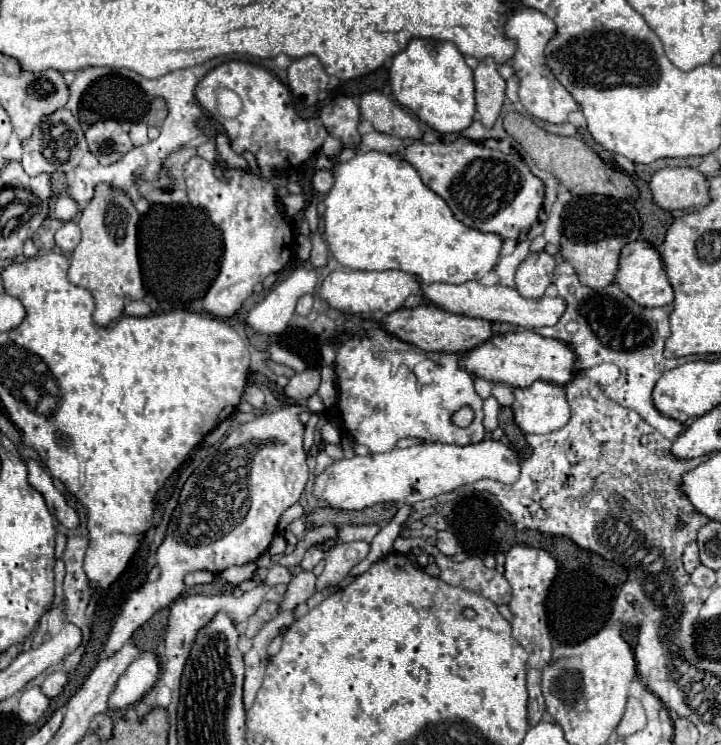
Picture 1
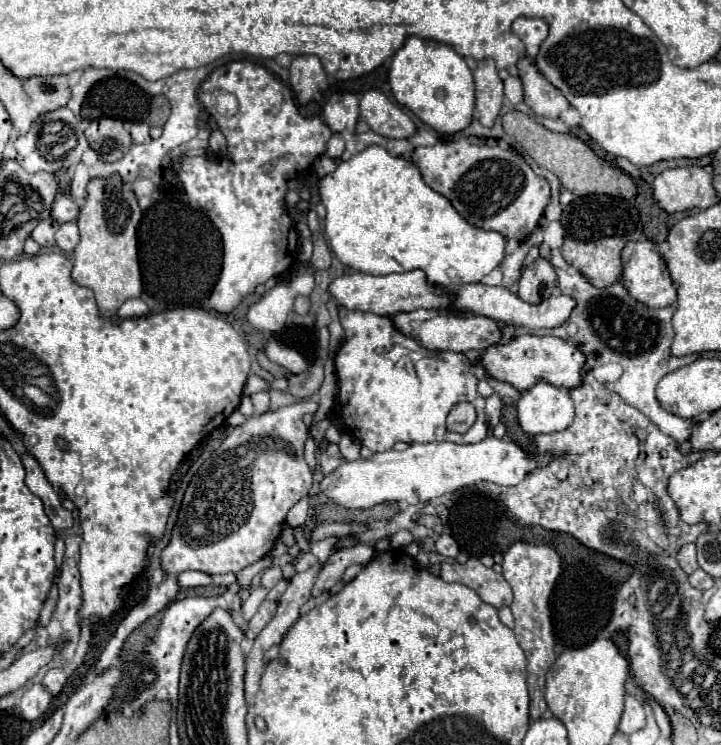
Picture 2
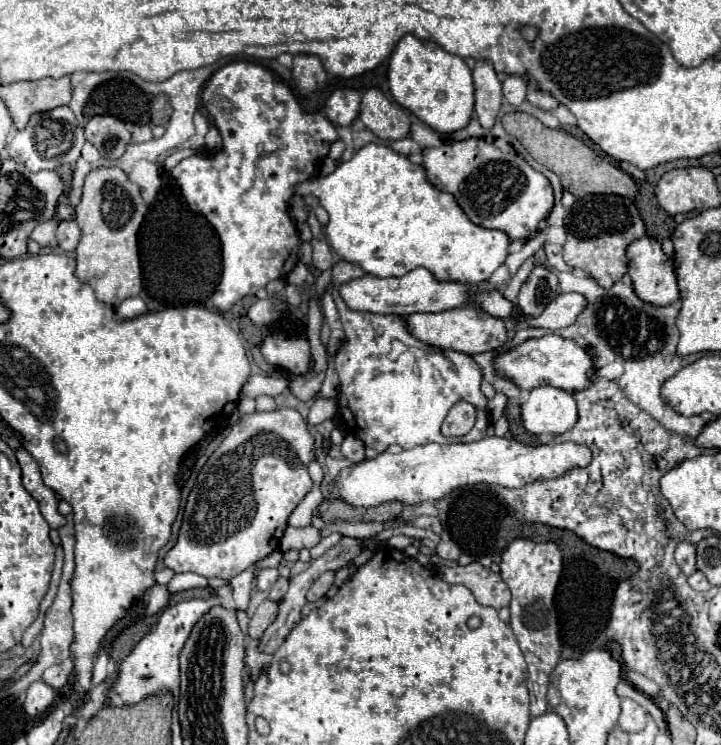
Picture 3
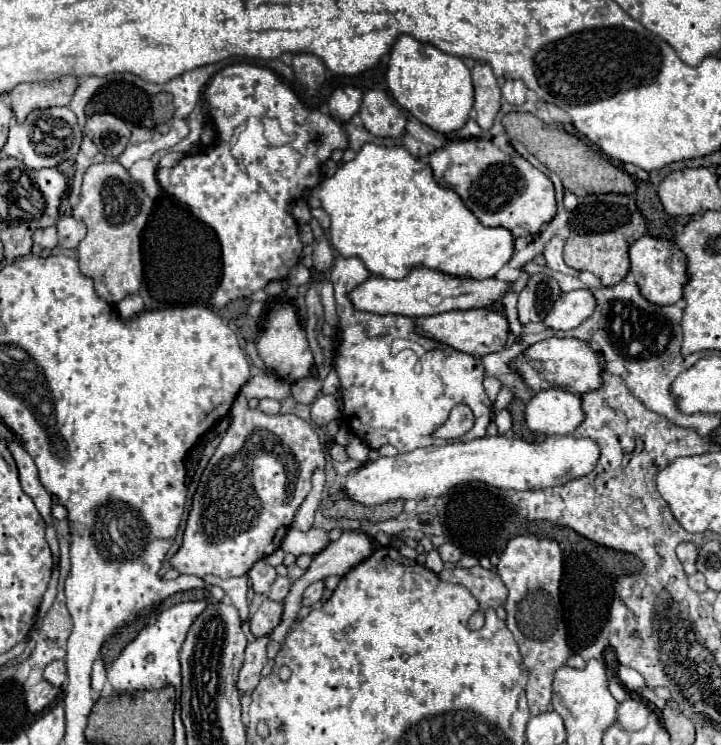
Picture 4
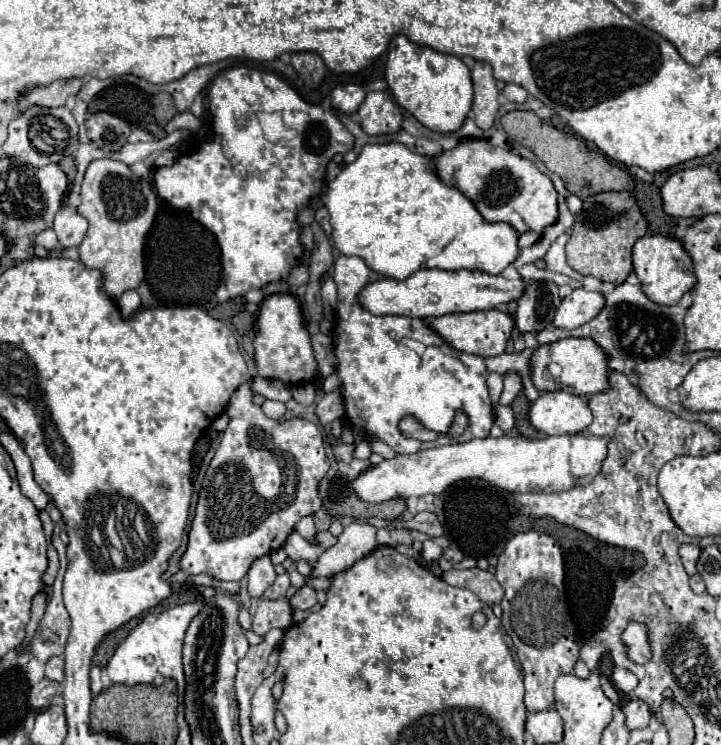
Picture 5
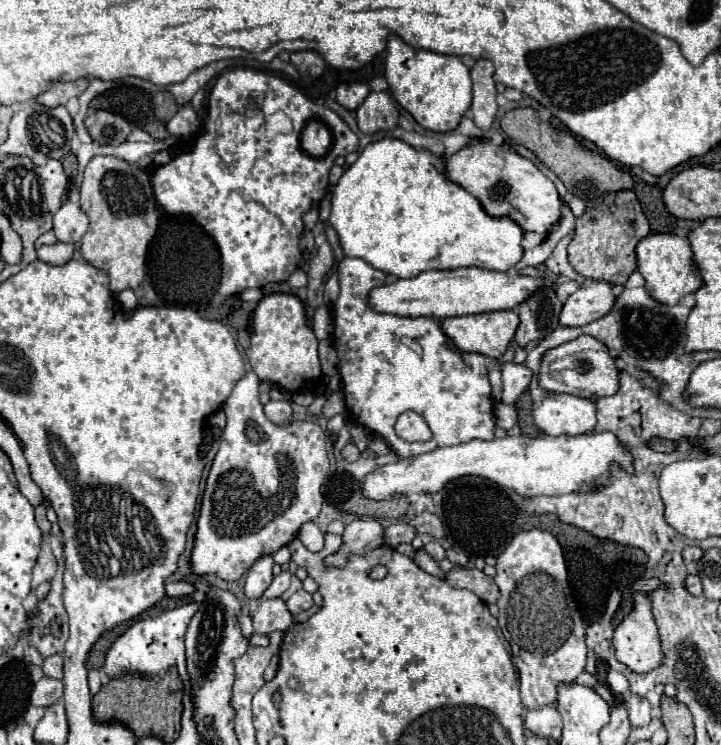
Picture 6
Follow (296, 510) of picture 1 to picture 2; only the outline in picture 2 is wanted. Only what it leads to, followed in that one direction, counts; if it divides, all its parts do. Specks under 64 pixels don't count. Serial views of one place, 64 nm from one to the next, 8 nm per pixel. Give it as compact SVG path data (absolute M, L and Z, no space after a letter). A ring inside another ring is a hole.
M306 496L306 498L302 498L300 502L296 502L296 504L290 508L290 512L288 512L288 516L286 516L284 522L286 522L288 526L300 526L300 524L304 524L306 518L308 518L310 502L312 502L312 496Z

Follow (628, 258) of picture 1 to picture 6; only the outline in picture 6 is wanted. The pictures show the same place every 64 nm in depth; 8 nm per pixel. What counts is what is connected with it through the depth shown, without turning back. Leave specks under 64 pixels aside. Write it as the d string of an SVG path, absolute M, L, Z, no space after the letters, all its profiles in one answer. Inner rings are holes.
M648 234L636 246L636 260L638 260L636 270L644 276L646 290L648 294L652 294L652 298L656 298L656 302L674 306L682 296L696 292L702 286L702 278L696 270L688 240L676 234Z

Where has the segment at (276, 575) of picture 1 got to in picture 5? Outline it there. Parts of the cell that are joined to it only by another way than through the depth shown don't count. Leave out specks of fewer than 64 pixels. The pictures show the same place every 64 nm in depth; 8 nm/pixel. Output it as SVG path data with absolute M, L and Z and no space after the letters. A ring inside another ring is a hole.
M262 556L250 566L246 576L248 576L248 592L250 592L250 596L260 598L266 592L266 588L274 582L276 572L274 572L274 566L272 566L270 558Z

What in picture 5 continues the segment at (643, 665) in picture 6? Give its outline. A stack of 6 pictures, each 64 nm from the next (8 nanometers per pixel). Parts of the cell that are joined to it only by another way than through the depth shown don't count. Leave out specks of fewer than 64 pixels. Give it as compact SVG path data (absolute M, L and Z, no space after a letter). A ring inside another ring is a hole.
M630 622L630 626L624 630L622 634L624 644L628 646L628 656L638 662L644 664L650 660L650 644L648 644L648 628L644 624L636 624Z

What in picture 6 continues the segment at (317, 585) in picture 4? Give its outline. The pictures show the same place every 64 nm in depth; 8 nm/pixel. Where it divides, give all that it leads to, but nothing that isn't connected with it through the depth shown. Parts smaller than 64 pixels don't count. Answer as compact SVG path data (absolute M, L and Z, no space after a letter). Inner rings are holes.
M298 590L298 592L294 592L294 594L286 600L286 604L288 604L288 610L290 610L292 614L298 614L298 612L302 612L302 610L312 608L312 606L314 606L314 600L312 600L312 594L308 594L306 590Z

